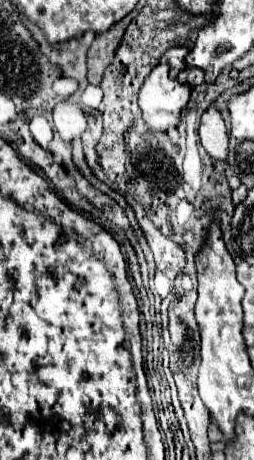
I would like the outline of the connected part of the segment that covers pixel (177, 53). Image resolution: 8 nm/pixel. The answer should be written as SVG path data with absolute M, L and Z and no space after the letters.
M172 47L164 53L168 65L170 65L170 77L174 79L182 69L184 69L184 57L188 55L186 47Z

